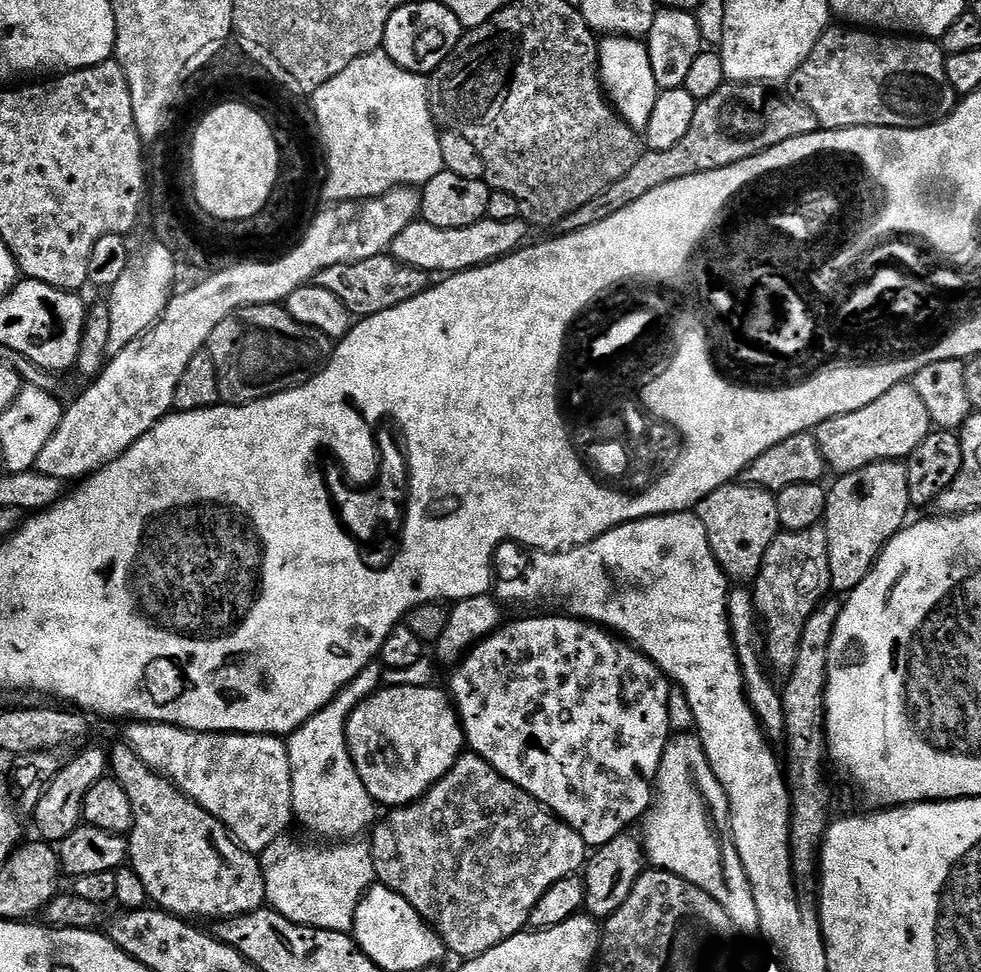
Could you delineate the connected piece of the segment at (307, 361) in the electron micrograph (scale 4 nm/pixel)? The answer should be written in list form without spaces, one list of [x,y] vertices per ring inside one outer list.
[[[259,304],[222,318],[210,334],[206,351],[218,366],[221,393],[233,401],[247,402],[301,388],[328,364],[333,347],[326,334],[294,322],[280,304]]]

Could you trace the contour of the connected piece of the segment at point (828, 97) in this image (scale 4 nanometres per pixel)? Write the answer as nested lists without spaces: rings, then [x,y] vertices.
[[[852,26],[839,27],[829,27],[820,35],[810,58],[806,58],[786,81],[787,95],[802,102],[802,106],[818,118],[821,129],[925,128],[945,120],[956,109],[958,97],[944,69],[946,53],[937,41],[905,38],[900,34],[877,34]]]

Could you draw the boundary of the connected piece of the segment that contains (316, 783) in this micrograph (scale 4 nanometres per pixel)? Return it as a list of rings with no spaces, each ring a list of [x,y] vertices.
[[[368,664],[327,706],[318,710],[318,714],[314,714],[287,737],[294,820],[297,825],[304,824],[306,831],[321,836],[316,837],[321,841],[351,842],[363,837],[377,819],[378,805],[366,790],[362,778],[358,778],[358,770],[349,752],[345,728],[349,714],[366,698],[380,690],[382,674],[382,664]]]

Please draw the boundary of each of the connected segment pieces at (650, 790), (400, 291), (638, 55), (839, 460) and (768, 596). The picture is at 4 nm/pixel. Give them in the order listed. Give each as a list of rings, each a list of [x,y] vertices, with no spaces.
[[[567,614],[560,616],[532,616],[529,620],[516,620],[513,624],[505,623],[491,632],[478,644],[472,645],[468,655],[451,669],[452,688],[450,699],[456,705],[460,716],[460,725],[464,727],[464,742],[477,756],[482,757],[502,778],[514,782],[526,794],[530,794],[544,805],[552,815],[569,824],[584,839],[589,849],[600,848],[615,836],[623,836],[629,831],[628,824],[641,819],[652,807],[656,775],[662,762],[664,747],[670,739],[668,727],[668,689],[669,681],[663,672],[644,655],[621,637],[587,620],[578,620]]]
[[[381,254],[358,262],[326,266],[326,270],[316,275],[314,283],[322,286],[322,290],[330,290],[330,294],[335,294],[353,317],[363,318],[382,314],[382,310],[390,310],[394,306],[402,306],[402,302],[410,302],[410,298],[428,291],[430,276],[414,266],[399,264],[390,254]]]
[[[604,36],[599,45],[602,91],[616,113],[635,132],[643,134],[646,126],[650,126],[650,113],[654,110],[658,95],[654,82],[654,66],[650,66],[648,45],[643,39],[630,36]]]
[[[905,382],[886,390],[886,394],[882,394],[882,398],[874,398],[874,402],[870,402],[870,406],[862,406],[862,410],[826,418],[826,422],[822,422],[816,427],[814,435],[822,450],[825,465],[831,471],[833,468],[836,471],[835,475],[841,477],[854,470],[862,470],[862,466],[870,466],[874,462],[903,461],[928,437],[928,433],[933,431],[933,428],[930,414],[926,414],[926,405],[923,404],[922,398],[918,398],[918,390],[914,390],[914,386],[910,382]]]
[[[823,526],[797,532],[781,531],[780,535],[774,538],[770,550],[766,550],[766,558],[754,581],[756,615],[762,621],[764,634],[763,651],[766,653],[767,663],[773,673],[787,674],[792,671],[794,658],[798,658],[798,642],[802,642],[802,630],[806,630],[806,622],[810,618],[810,614],[814,614],[816,607],[824,603],[831,586],[828,539]]]

